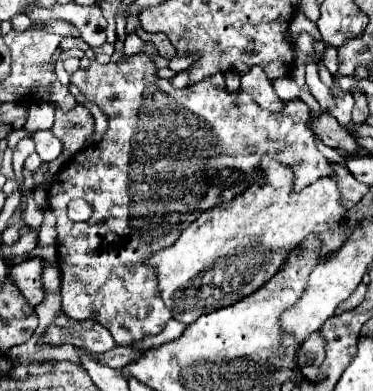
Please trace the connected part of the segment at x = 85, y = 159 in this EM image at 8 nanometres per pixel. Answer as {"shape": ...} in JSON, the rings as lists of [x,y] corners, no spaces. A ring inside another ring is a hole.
{"shape":[[[146,45],[144,55],[108,65],[92,61],[90,69],[78,69],[70,77],[70,83],[104,111],[108,117],[108,129],[102,141],[92,143],[86,151],[80,151],[70,159],[70,163],[66,163],[48,191],[48,205],[58,217],[62,309],[72,319],[94,319],[102,323],[118,345],[130,345],[144,335],[156,335],[156,331],[172,319],[172,311],[168,311],[162,299],[158,299],[154,271],[144,265],[144,259],[170,247],[200,213],[226,201],[230,191],[234,199],[254,181],[262,179],[260,159],[264,149],[268,155],[292,155],[288,157],[292,161],[286,163],[292,163],[294,177],[300,185],[310,185],[322,177],[336,175],[330,161],[316,149],[312,129],[308,127],[310,109],[306,103],[288,101],[282,113],[270,113],[258,107],[244,91],[228,93],[222,73],[196,83],[196,89],[174,89],[166,79],[154,75],[156,67],[150,63],[150,55],[156,55],[156,51],[152,45]],[[72,199],[84,199],[92,205],[94,211],[86,223],[72,223],[68,219],[66,205]]]}

